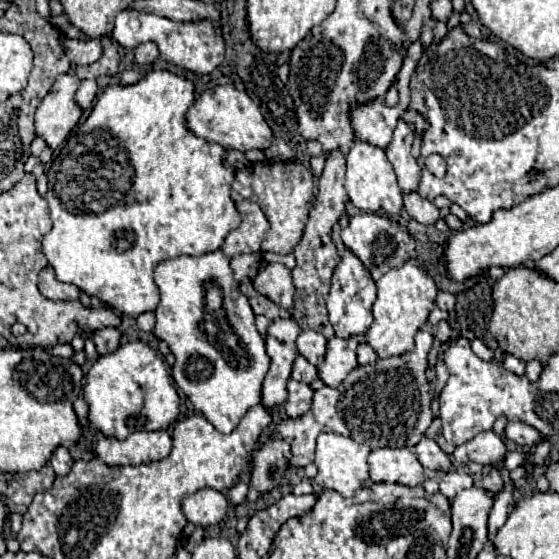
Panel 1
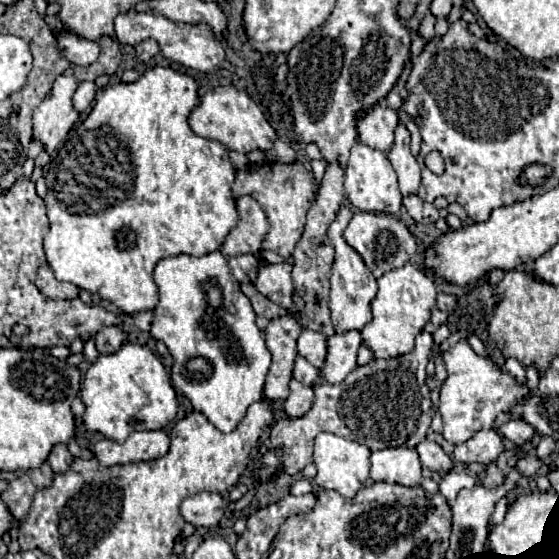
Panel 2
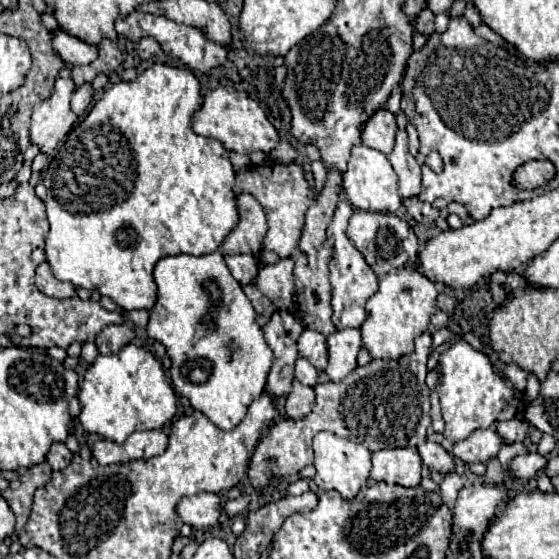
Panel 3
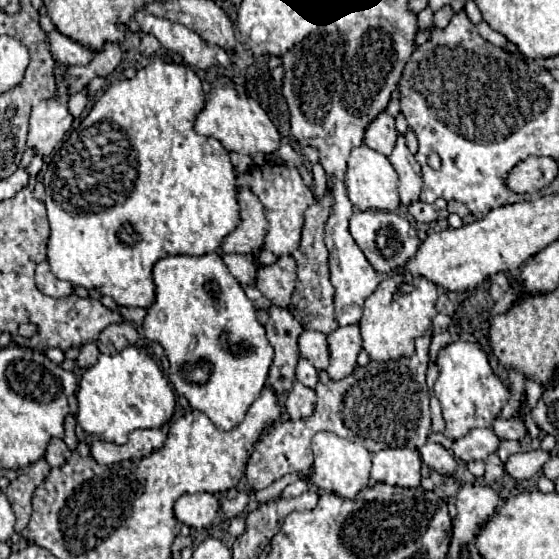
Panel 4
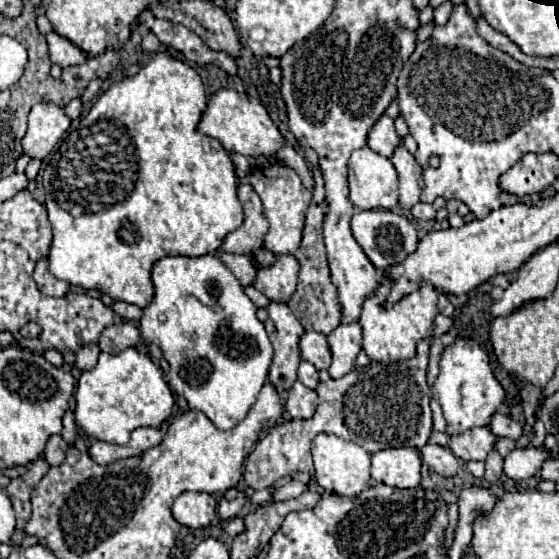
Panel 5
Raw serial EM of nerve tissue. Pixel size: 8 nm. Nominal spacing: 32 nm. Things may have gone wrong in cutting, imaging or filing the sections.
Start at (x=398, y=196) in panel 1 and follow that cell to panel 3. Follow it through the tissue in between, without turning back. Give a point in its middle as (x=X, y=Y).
(x=371, y=183)

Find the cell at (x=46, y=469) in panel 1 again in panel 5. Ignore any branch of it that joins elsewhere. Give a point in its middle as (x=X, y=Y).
(x=19, y=492)

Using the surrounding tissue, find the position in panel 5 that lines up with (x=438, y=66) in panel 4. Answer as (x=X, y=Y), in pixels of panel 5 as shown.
(x=438, y=66)

